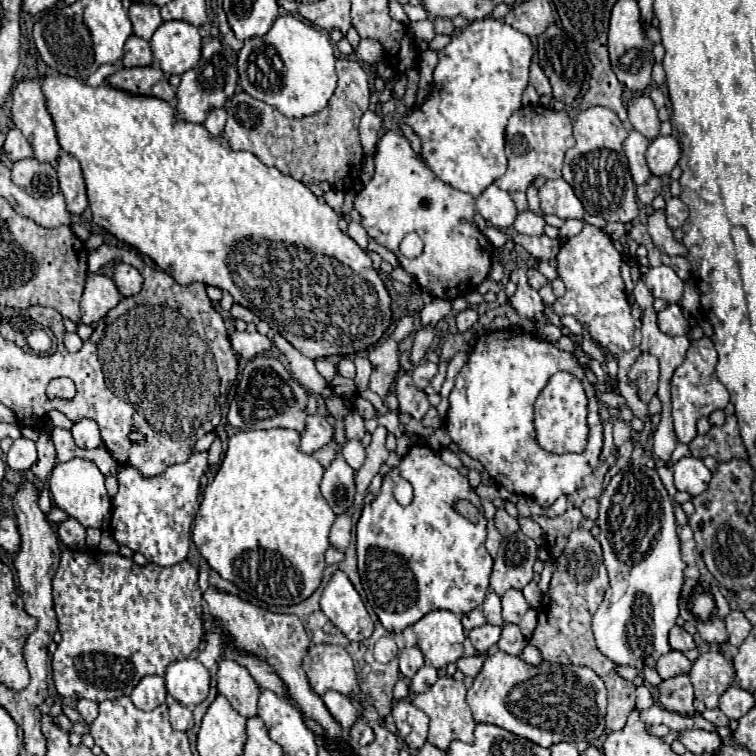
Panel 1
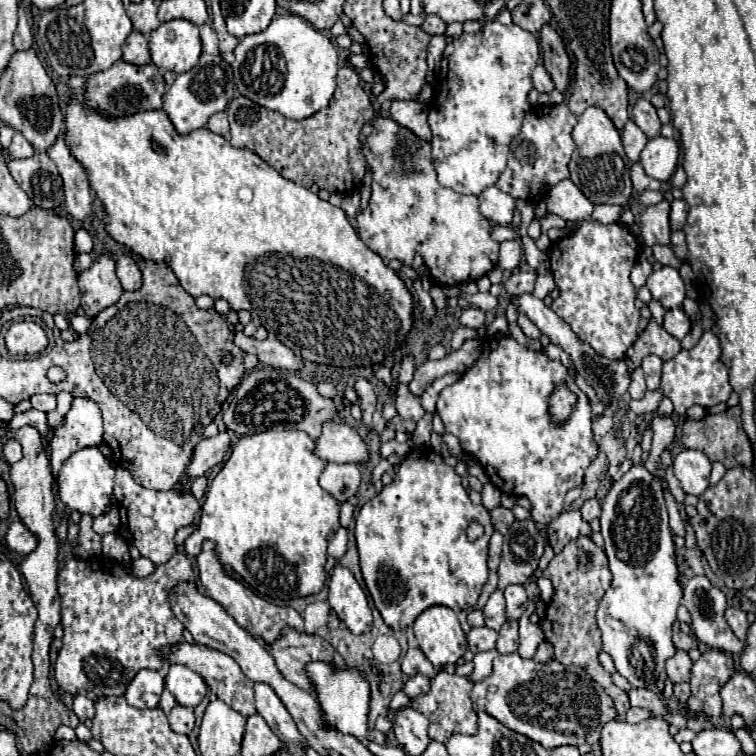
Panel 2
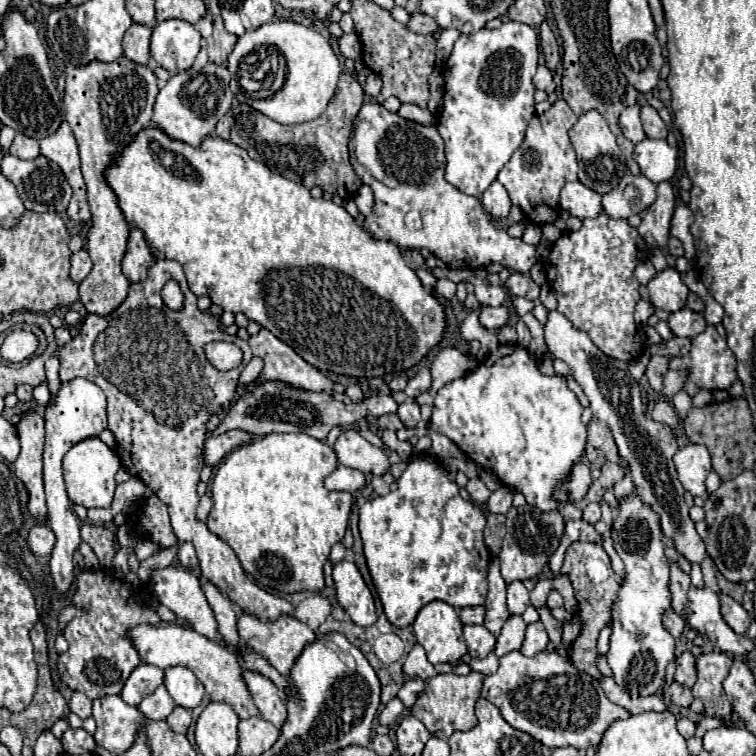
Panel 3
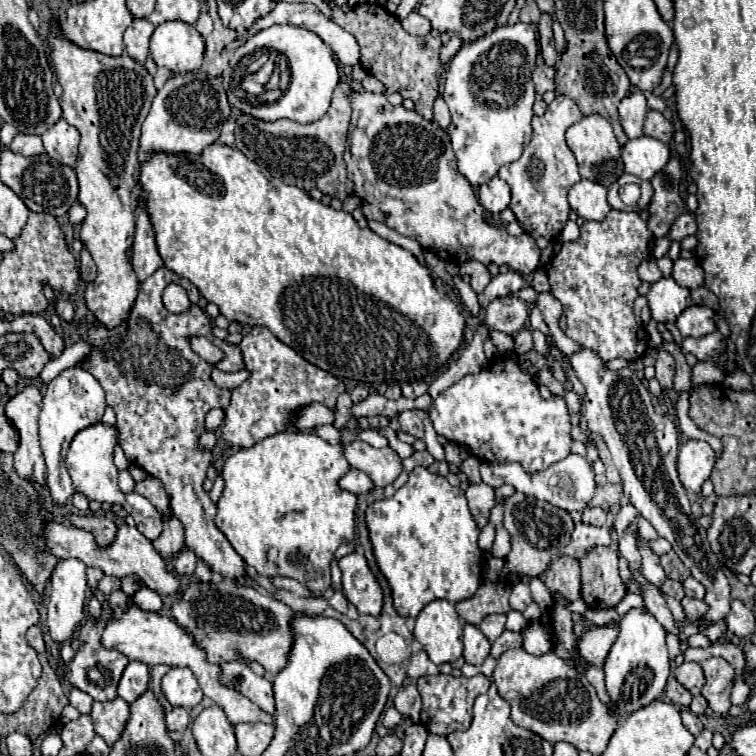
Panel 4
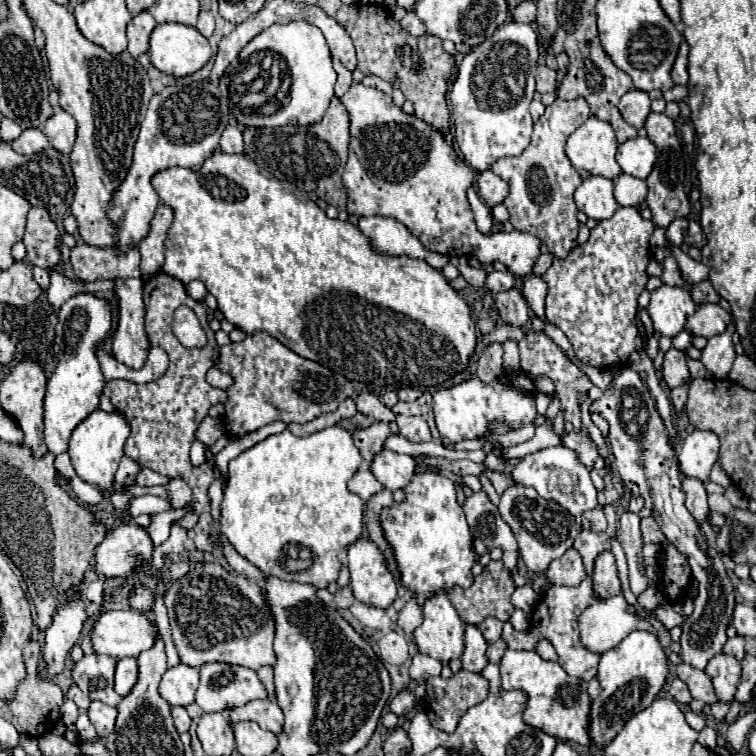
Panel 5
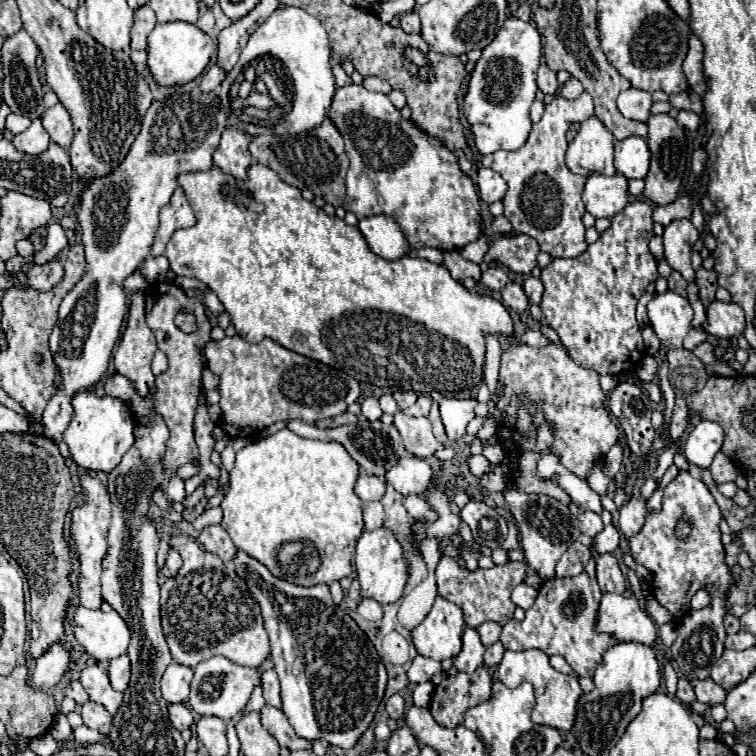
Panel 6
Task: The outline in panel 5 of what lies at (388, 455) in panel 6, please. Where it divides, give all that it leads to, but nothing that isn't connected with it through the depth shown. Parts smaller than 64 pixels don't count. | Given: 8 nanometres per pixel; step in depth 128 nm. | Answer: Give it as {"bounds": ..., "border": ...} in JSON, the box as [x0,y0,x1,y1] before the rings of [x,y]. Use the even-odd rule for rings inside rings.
{"bounds":[352,422,392,464],"border":[[[374,422],[368,428],[358,428],[352,432],[352,440],[368,464],[374,460],[376,454],[384,450],[384,442],[388,436],[392,436],[392,430],[384,422]]]}

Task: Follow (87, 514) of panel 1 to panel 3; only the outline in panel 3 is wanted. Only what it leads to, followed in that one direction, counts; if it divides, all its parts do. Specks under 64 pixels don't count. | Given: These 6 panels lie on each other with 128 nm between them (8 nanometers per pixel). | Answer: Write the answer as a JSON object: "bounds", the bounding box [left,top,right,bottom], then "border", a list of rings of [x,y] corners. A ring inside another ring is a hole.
{"bounds":[64,438,120,508],"border":[[[86,438],[74,444],[64,456],[64,480],[68,496],[74,504],[82,504],[86,508],[108,508],[114,498],[116,482],[114,474],[120,468],[120,460],[100,438]]]}

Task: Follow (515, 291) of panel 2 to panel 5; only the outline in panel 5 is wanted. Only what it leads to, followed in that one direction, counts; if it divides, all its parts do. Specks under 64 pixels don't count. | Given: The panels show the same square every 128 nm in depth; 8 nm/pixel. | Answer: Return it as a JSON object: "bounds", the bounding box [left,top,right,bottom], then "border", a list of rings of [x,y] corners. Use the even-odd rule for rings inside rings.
{"bounds":[486,272,514,294],"border":[[[490,272],[486,276],[486,288],[492,292],[492,294],[498,294],[498,292],[504,292],[504,290],[510,290],[514,288],[514,274],[512,272]]]}

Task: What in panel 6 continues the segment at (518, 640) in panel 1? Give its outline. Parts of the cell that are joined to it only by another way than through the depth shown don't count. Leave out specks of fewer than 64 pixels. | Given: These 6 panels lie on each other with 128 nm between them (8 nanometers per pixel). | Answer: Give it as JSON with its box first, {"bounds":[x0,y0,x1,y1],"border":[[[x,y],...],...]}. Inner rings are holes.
{"bounds":[484,642,504,668],"border":[[[496,642],[496,644],[488,646],[488,648],[486,648],[486,652],[484,652],[484,666],[492,668],[492,666],[500,664],[502,654],[504,654],[504,646],[502,646],[500,642]]]}

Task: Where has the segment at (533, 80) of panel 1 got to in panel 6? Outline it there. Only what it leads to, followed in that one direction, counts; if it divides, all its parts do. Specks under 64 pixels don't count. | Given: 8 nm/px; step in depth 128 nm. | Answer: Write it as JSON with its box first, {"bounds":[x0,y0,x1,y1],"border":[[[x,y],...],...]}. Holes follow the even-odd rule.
{"bounds":[536,62,558,94],"border":[[[544,62],[540,64],[538,72],[536,72],[536,82],[538,82],[538,88],[544,92],[544,94],[556,94],[558,92],[558,80],[556,80],[556,72],[552,72]]]}

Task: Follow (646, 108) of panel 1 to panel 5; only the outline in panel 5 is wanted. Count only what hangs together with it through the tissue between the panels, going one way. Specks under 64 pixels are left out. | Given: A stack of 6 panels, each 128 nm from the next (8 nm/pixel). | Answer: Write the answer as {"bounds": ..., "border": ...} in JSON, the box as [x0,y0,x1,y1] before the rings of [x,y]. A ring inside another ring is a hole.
{"bounds":[644,112,690,228],"border":[[[650,112],[650,116],[646,118],[646,124],[644,124],[644,130],[646,130],[646,136],[654,142],[656,146],[656,164],[654,164],[654,170],[650,172],[650,176],[646,178],[646,184],[648,184],[648,196],[646,196],[646,202],[654,214],[652,222],[654,226],[660,226],[660,228],[668,228],[668,224],[676,218],[684,218],[690,214],[690,202],[688,202],[688,196],[682,188],[682,182],[684,182],[684,160],[682,160],[682,146],[680,146],[680,138],[676,134],[676,128],[674,128],[674,122],[666,116],[666,114],[656,114],[656,112]]]}

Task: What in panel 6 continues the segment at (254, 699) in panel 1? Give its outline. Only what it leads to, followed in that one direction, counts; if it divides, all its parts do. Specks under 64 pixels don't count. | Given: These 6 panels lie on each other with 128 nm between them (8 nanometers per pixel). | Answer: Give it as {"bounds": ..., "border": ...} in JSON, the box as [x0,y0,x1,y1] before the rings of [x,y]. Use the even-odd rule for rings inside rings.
{"bounds":[72,606,312,752],"border":[[[78,606],[72,616],[72,630],[76,642],[96,660],[110,660],[126,654],[130,632],[116,610],[88,610]],[[264,706],[260,710],[260,714],[262,714],[264,728],[278,740],[280,746],[288,748],[290,752],[292,750],[312,750],[312,742],[296,736],[294,728],[290,726],[290,722],[288,722],[288,718],[284,716],[282,710],[272,708],[272,706]]]}

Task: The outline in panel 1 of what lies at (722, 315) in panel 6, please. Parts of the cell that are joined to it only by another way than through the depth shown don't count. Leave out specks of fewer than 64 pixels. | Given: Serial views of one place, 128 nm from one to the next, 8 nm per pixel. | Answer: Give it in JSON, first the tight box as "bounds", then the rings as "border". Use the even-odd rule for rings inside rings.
{"bounds":[658,306,688,336],"border":[[[668,306],[658,314],[658,326],[664,334],[670,336],[682,336],[688,332],[688,322],[682,316],[682,310],[678,306]]]}

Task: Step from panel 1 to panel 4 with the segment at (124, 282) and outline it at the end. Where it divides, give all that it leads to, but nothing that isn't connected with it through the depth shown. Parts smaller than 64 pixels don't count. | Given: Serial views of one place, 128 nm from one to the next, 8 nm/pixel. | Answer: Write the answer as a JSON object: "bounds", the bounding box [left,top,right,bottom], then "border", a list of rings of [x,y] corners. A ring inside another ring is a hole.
{"bounds":[132,210,162,282],"border":[[[138,210],[136,216],[136,238],[132,244],[132,268],[140,282],[144,282],[150,274],[154,274],[162,266],[162,258],[154,240],[154,226],[150,222],[150,214]]]}

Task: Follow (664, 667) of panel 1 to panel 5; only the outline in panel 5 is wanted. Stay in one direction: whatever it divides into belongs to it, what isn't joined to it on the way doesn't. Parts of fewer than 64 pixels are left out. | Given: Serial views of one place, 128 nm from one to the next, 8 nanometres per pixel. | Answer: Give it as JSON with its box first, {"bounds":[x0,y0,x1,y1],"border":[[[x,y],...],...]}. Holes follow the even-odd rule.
{"bounds":[676,664,718,704],"border":[[[678,664],[676,672],[678,672],[678,678],[688,684],[692,698],[702,700],[706,704],[714,704],[718,700],[710,678],[702,670],[696,670],[696,668],[688,666],[688,664]]]}

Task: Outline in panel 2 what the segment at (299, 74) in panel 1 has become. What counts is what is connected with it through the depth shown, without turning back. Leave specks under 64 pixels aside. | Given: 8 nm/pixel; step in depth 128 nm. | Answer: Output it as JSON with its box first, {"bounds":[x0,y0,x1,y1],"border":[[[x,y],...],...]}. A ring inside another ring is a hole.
{"bounds":[232,14,338,120],"border":[[[296,14],[276,16],[276,18],[272,18],[272,22],[266,30],[240,38],[240,42],[234,50],[235,61],[232,64],[235,77],[240,77],[238,70],[240,70],[242,62],[246,60],[246,54],[250,50],[254,50],[258,44],[274,44],[284,54],[284,60],[288,66],[288,72],[284,76],[284,86],[282,86],[280,94],[276,94],[276,96],[260,96],[258,92],[244,86],[240,79],[234,80],[234,84],[242,96],[250,98],[252,102],[256,102],[268,110],[280,112],[282,116],[286,116],[290,120],[304,120],[328,106],[328,102],[334,94],[334,88],[336,88],[336,72],[338,72],[338,52],[330,38],[326,38],[322,32],[312,28],[312,24],[308,24],[304,18],[300,18]]]}

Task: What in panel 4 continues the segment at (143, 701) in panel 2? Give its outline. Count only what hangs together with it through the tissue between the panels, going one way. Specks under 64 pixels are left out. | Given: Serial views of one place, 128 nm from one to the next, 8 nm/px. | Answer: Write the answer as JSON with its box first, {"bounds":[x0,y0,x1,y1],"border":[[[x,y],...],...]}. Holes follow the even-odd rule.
{"bounds":[118,660,150,704],"border":[[[134,660],[122,672],[118,684],[118,696],[130,704],[132,700],[136,700],[136,696],[142,696],[146,692],[148,684],[150,684],[150,668]]]}

